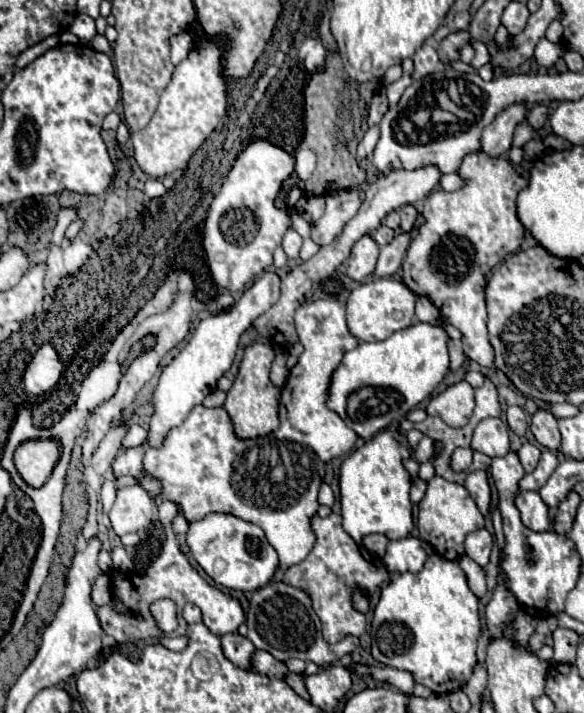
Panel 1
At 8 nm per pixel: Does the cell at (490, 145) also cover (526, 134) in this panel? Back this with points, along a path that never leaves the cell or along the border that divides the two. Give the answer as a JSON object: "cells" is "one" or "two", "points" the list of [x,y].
{"cells":"two","points":[[512,145],[515,129],[523,121],[526,120]]}

